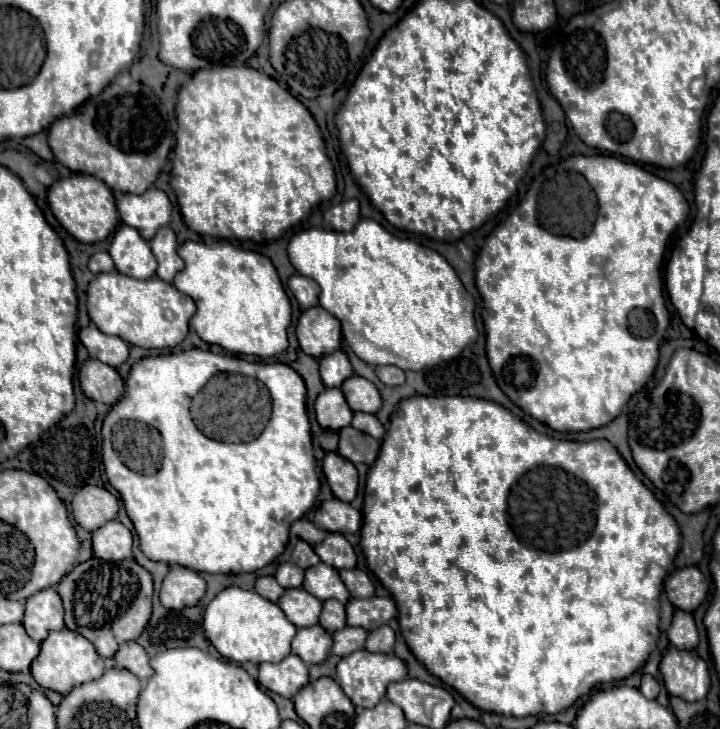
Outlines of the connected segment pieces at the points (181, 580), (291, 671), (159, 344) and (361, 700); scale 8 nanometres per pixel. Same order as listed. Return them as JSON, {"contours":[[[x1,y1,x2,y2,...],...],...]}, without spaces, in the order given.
{"contours":[[[172,566,162,582,160,602,170,610,182,610,186,606,196,606,206,594,204,578,184,566]],[[288,654,282,662,260,664,258,682,280,696,294,698,294,694,308,684,308,666,296,654]],[[118,270,102,272,88,284,88,316,90,320,108,334,120,336,122,340,140,348,172,348,188,334,188,322,196,312,196,304,190,296,182,294,170,282,152,276,138,280]],[[358,650,352,652,350,656,344,656,338,666,338,684,342,686,344,694,354,702,354,706,360,708,374,708,380,698,386,696,386,686,396,680,404,680,408,676,406,662,398,658,396,654,382,654,382,652,368,652,368,650]]]}

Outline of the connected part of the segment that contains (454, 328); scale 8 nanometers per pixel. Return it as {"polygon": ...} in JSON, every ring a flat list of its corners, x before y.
{"polygon":[[362,218,350,232,308,228,292,236,288,258,298,274,318,282,320,306,342,322,342,334,350,348,368,364,392,364,402,370,432,368,456,358,478,336,474,326,474,298,462,286,446,258,414,240,396,238,374,220]]}

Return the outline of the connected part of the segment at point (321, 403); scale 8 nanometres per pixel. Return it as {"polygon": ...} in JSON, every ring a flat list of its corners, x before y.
{"polygon":[[326,388,322,394,318,394,314,408,320,426,328,430,340,430,348,426,354,416,340,388]]}

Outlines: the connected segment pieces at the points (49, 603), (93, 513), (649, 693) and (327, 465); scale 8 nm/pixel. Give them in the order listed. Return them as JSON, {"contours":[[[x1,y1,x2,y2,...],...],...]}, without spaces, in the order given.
{"contours":[[[44,588,26,600,22,624,28,636,36,642,42,642,48,632,64,628,64,606,56,588]],[[84,486,72,498,72,514,86,530,96,530,118,514,118,498,102,486]],[[644,674,642,676,642,686,640,686,640,692,646,696,646,698,656,698,658,696,658,690,660,690,660,684,654,680,654,676,650,674]],[[328,452,322,462,322,470,336,498,352,502,358,490,358,472,350,460,344,460,338,452]]]}

